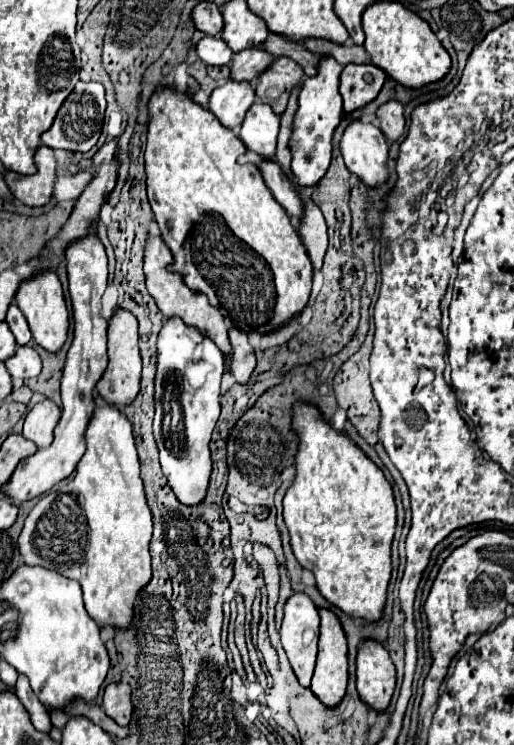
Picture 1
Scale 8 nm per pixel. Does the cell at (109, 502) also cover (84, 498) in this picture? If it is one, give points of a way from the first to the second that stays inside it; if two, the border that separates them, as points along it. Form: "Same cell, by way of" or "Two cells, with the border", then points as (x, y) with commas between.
Same cell, by way of (96, 500)

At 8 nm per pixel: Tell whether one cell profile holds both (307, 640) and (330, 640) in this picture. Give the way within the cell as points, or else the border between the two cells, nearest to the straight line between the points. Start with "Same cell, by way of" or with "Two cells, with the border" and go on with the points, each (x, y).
Two cells, with the border (310, 688), (312, 677), (314, 674), (314, 669), (316, 666), (316, 659), (318, 654), (318, 641), (320, 638), (320, 616), (318, 611), (319, 609)

